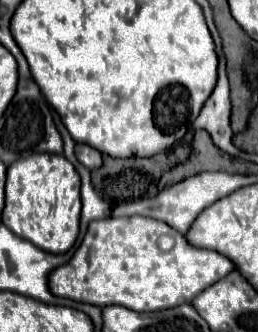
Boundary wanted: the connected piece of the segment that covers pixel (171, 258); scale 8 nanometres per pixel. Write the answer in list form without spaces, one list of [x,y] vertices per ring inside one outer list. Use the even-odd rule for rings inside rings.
[[[147,216],[105,218],[89,224],[89,230],[73,258],[65,266],[59,266],[51,272],[49,288],[55,296],[71,298],[77,302],[87,302],[95,306],[119,304],[137,312],[157,312],[191,302],[197,294],[201,294],[205,288],[219,282],[233,270],[235,264],[229,258],[215,250],[205,250],[189,244],[183,234],[175,232],[175,228],[161,220]]]

